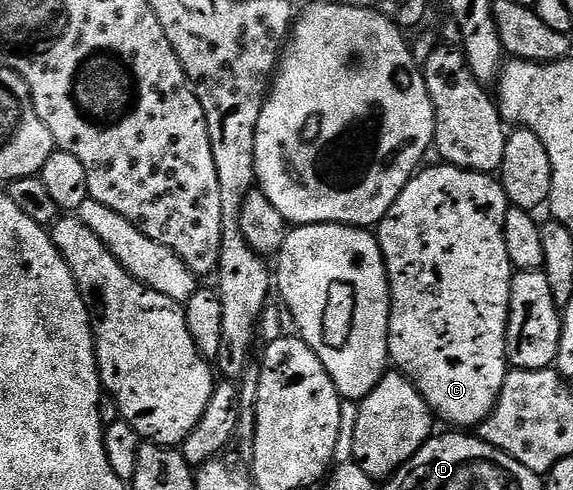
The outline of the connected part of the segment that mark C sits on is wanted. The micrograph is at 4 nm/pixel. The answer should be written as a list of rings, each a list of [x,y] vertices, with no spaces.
[[[449,164],[427,165],[419,169],[410,179],[408,185],[400,192],[400,196],[388,208],[382,221],[376,227],[378,247],[382,250],[382,259],[386,262],[386,275],[390,281],[390,335],[388,348],[390,362],[401,373],[405,374],[418,387],[422,398],[429,404],[431,411],[439,419],[451,422],[454,428],[477,427],[486,418],[498,402],[500,392],[504,388],[504,380],[508,373],[508,359],[506,356],[506,325],[510,319],[510,289],[515,276],[514,265],[508,256],[508,244],[504,240],[504,224],[508,203],[501,181],[497,177],[482,174],[479,170],[462,170],[458,166]]]

